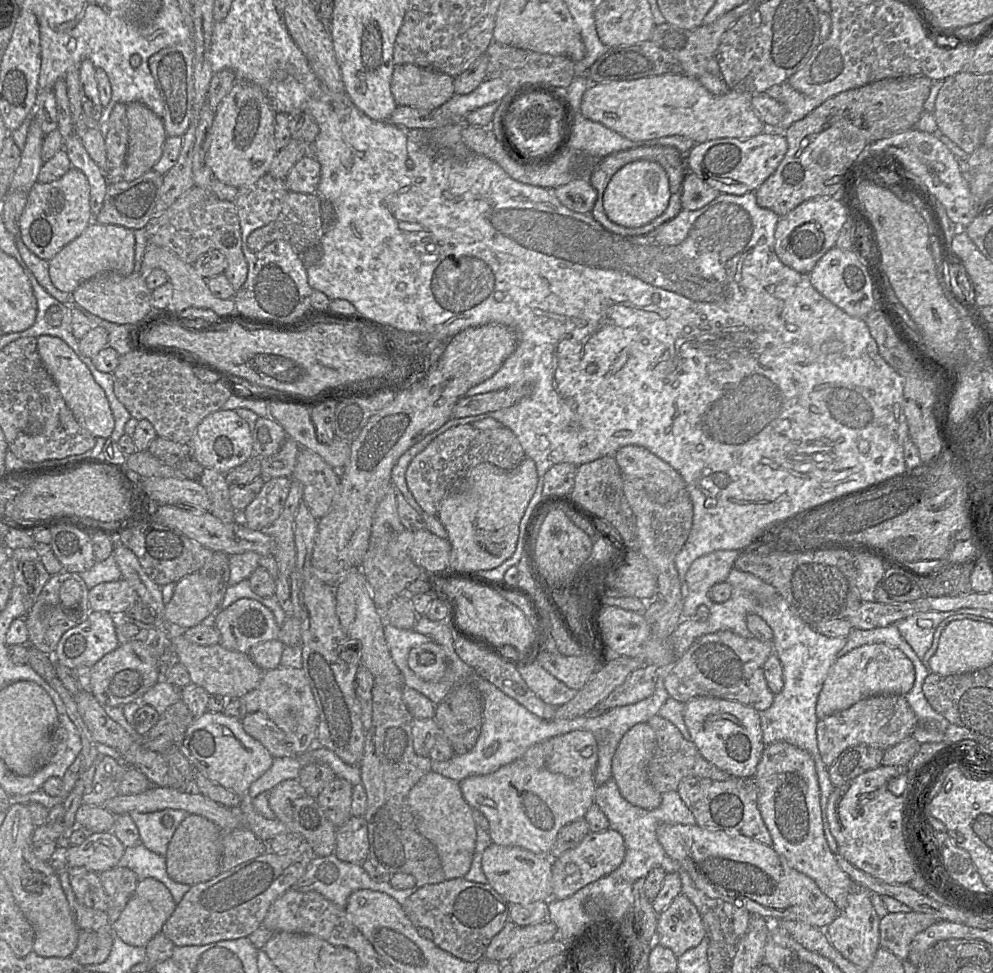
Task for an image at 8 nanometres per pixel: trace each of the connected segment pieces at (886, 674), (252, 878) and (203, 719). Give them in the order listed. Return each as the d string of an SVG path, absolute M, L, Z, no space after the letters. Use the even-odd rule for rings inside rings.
M883 643L863 645L836 659L816 702L818 720L848 709L862 699L884 694L907 694L915 682L911 660L898 648Z
M307 844L293 852L276 854L268 850L231 870L220 872L211 880L192 885L176 904L161 932L175 946L248 937L262 926L272 903L303 876L313 857Z
M206 711L195 718L179 748L197 771L239 796L247 795L252 783L271 767L274 760L259 741L244 731L241 720L223 712Z

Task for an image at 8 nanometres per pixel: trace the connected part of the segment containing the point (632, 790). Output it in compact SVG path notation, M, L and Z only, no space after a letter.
M647 722L638 723L624 734L611 763L612 778L616 782L621 796L630 804L646 810L657 808L662 801L662 794L651 785L647 777L647 766L655 748L656 737L653 729Z

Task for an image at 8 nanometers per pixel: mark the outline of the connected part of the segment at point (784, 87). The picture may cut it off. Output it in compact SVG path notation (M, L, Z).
M786 80L780 84L780 100L785 106L785 114L777 126L783 133L792 123L804 118L824 101L809 97L795 90Z

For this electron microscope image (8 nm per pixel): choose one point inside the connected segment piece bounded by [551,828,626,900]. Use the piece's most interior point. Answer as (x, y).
(598, 854)

